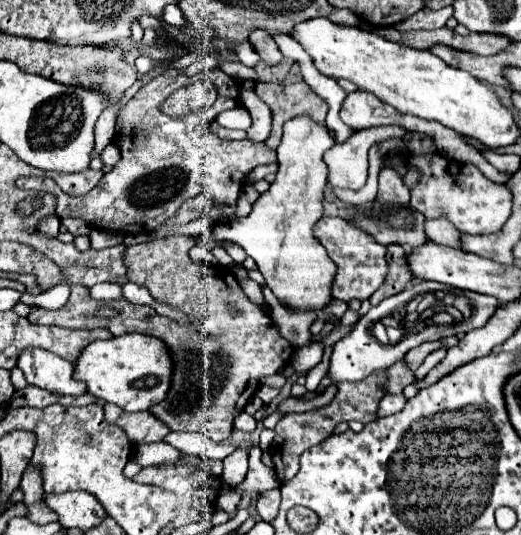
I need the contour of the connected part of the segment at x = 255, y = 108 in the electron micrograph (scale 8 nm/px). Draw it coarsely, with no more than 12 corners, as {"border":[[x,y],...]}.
{"border":[[255,82],[241,83],[240,101],[252,118],[247,139],[264,142],[272,116],[255,94]]}

